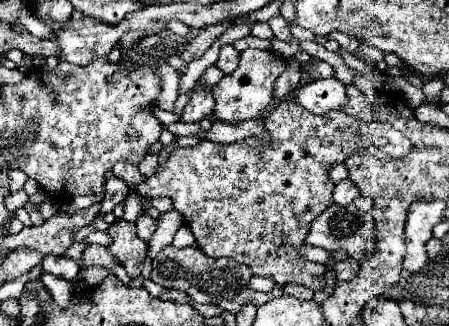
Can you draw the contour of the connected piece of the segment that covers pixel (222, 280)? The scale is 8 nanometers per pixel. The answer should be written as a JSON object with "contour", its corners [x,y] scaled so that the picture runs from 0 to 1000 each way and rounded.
{"contour":[[[367,755],[336,804],[336,859],[367,883],[394,883],[416,896],[434,926],[448,933],[483,933],[492,920],[514,920],[528,896],[537,896],[555,853],[563,847],[559,822],[546,810],[523,804],[519,791],[465,791],[443,761],[416,755],[416,761],[390,761]]]}

